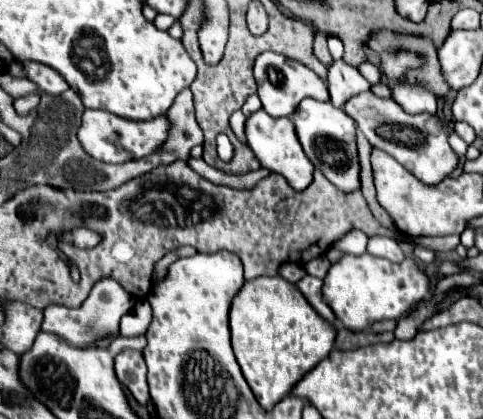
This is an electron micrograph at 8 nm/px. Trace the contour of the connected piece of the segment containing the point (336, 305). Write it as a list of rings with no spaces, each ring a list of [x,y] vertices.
[[[343,254],[327,272],[323,280],[323,296],[335,316],[345,328],[353,332],[369,330],[379,320],[401,318],[415,302],[431,294],[431,280],[425,270],[419,268],[415,258],[405,258],[401,264],[377,258],[373,254],[351,256]]]

